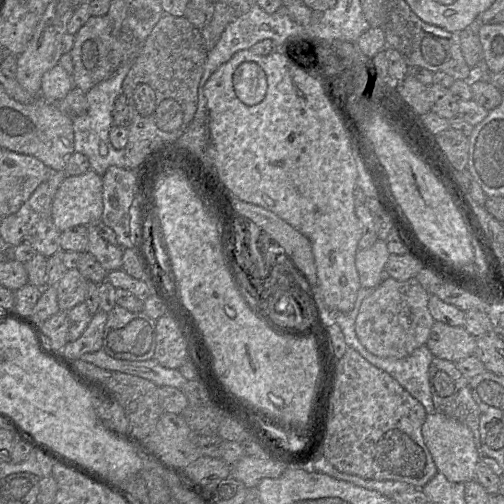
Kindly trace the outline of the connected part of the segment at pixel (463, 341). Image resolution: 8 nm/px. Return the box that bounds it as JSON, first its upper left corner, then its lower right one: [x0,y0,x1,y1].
[425,321,476,362]

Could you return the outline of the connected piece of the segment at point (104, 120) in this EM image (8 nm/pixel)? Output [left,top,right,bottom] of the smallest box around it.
[73,63,132,176]

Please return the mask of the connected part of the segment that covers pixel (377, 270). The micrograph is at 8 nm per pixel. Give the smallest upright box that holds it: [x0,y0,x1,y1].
[355,239,390,288]

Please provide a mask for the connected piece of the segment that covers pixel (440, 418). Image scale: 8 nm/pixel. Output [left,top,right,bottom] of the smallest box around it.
[422,413,480,483]

